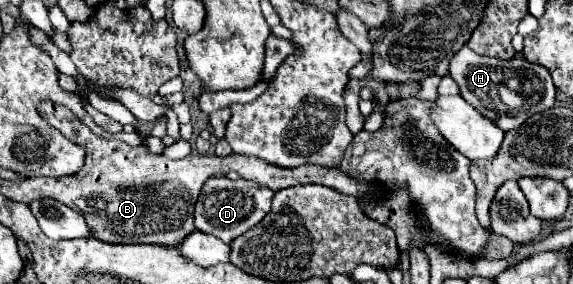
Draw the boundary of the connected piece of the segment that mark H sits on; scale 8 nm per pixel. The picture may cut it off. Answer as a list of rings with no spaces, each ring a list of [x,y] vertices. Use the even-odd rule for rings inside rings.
[[[462,46],[454,58],[450,60],[450,76],[456,80],[460,86],[460,94],[468,104],[478,108],[486,118],[494,120],[504,132],[518,128],[528,116],[534,112],[544,112],[546,108],[554,106],[554,82],[550,72],[540,66],[524,60],[522,56],[514,56],[510,60],[498,60],[498,58],[488,58],[472,52],[468,46]],[[502,86],[512,90],[514,94],[524,94],[524,104],[508,104],[504,102],[504,92]]]

